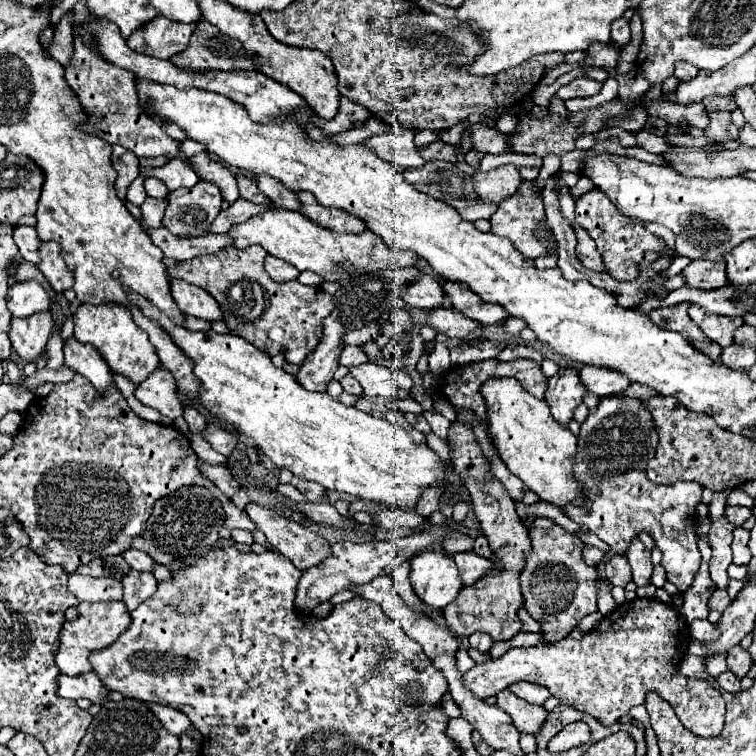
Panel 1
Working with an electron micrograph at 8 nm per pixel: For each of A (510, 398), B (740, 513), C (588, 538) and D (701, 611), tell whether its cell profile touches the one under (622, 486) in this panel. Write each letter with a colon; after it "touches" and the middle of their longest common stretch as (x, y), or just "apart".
A: touches (575, 477)
B: apart
C: touches (601, 539)
D: touches (693, 577)

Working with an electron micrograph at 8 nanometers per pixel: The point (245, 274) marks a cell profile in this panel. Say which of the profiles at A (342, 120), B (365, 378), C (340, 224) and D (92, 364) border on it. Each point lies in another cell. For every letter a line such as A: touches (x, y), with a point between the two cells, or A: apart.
A: apart
B: apart
C: apart
D: apart

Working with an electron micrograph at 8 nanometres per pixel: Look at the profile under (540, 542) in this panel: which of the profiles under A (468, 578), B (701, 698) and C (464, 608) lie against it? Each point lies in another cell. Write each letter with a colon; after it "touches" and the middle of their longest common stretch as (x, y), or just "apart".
A: apart
B: touches (558, 640)
C: touches (524, 567)

